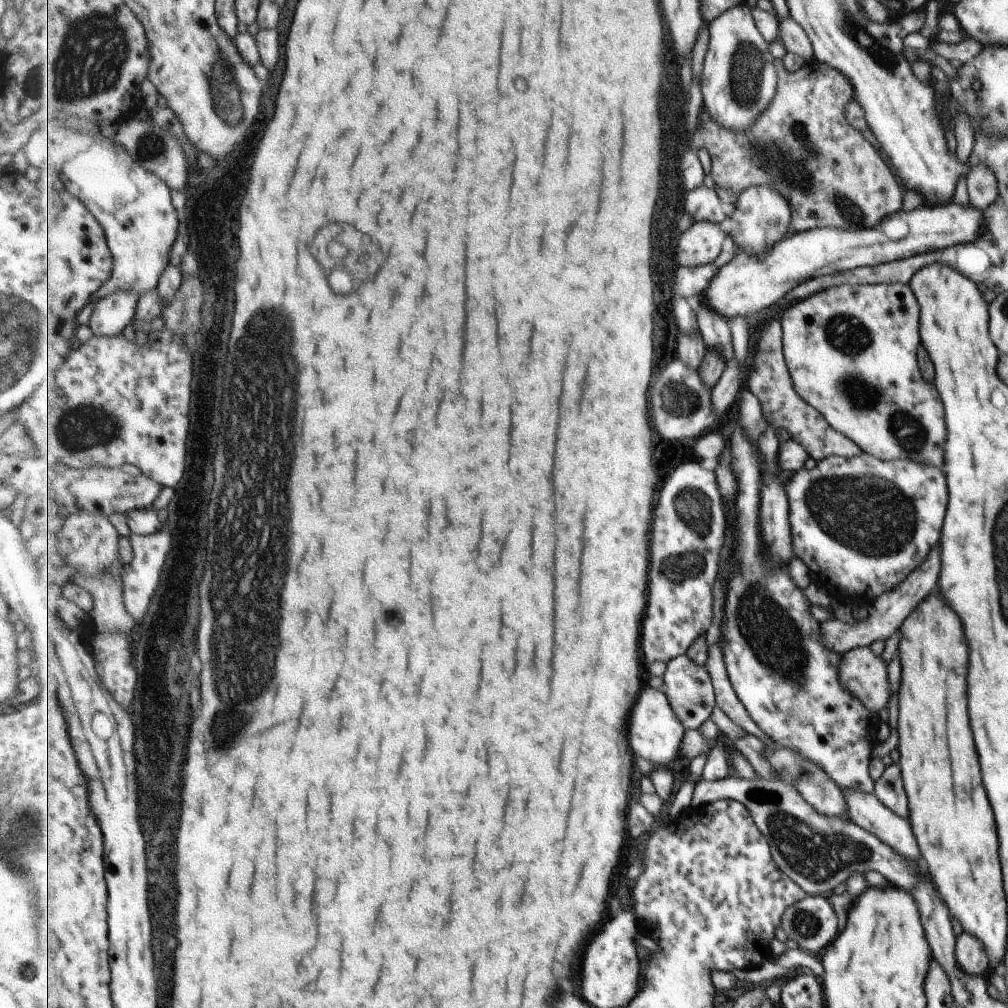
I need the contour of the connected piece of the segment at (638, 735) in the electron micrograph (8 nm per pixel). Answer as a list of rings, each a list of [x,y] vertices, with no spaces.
[[[653,687],[646,688],[630,720],[630,742],[634,744],[634,752],[655,764],[668,764],[672,767],[678,758],[682,758],[681,748],[684,747],[687,734],[688,729],[673,707],[668,692]]]

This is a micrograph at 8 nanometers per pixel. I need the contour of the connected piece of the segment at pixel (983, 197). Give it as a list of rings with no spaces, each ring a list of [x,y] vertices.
[[[976,166],[968,174],[968,194],[974,208],[986,210],[999,195],[994,173],[986,166]]]

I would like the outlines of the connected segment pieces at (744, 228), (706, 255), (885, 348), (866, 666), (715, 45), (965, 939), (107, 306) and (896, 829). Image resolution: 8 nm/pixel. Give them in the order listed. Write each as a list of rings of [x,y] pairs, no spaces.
[[[764,184],[745,190],[737,199],[737,208],[731,214],[739,224],[733,236],[738,252],[745,251],[752,255],[766,253],[786,239],[788,232],[793,230],[793,208],[790,201],[780,191]]]
[[[712,221],[695,222],[679,240],[676,259],[680,267],[712,264],[720,258],[727,236],[720,224]]]
[[[890,283],[875,285],[843,285],[827,288],[800,299],[782,314],[783,327],[785,328],[785,355],[788,360],[790,372],[797,391],[805,397],[809,405],[813,405],[822,416],[833,425],[838,432],[849,437],[872,456],[883,461],[898,459],[913,460],[930,464],[936,468],[944,466],[944,444],[946,444],[946,422],[944,422],[944,408],[938,396],[934,382],[929,383],[920,372],[917,361],[917,348],[921,343],[919,331],[919,304],[909,284]]]
[[[856,647],[842,655],[840,682],[871,713],[877,715],[888,702],[886,663],[868,647]]]
[[[741,4],[710,24],[710,44],[702,73],[702,92],[711,115],[725,127],[749,131],[766,110],[779,87],[779,72],[771,44],[756,22],[754,8]]]
[[[969,932],[957,936],[955,957],[964,972],[971,975],[987,975],[990,972],[989,958],[983,942]]]
[[[117,291],[98,300],[90,320],[96,337],[120,337],[135,322],[140,296],[131,291]]]
[[[842,786],[840,788],[844,790],[845,800],[848,802],[849,815],[847,818],[850,821],[875,834],[890,848],[899,853],[902,852],[906,858],[910,860],[918,858],[920,850],[912,834],[912,828],[906,820],[890,812],[874,793],[846,789]]]

